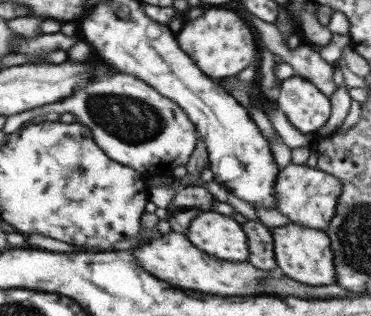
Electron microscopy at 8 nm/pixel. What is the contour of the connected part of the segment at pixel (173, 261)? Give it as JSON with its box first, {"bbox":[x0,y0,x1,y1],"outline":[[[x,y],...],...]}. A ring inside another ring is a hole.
{"bbox":[133,231,283,296],"outline":[[[176,231],[162,234],[159,233],[151,238],[151,241],[141,243],[133,251],[135,262],[149,274],[153,274],[158,280],[167,282],[172,286],[181,286],[197,292],[207,292],[207,294],[219,294],[219,296],[243,296],[243,294],[257,294],[257,280],[259,278],[281,278],[283,272],[277,268],[275,272],[263,272],[253,268],[251,264],[229,264],[225,266],[197,250],[193,243],[184,234]]]}

